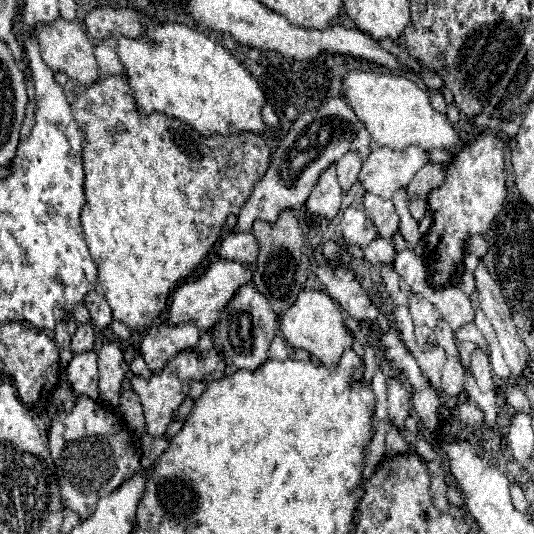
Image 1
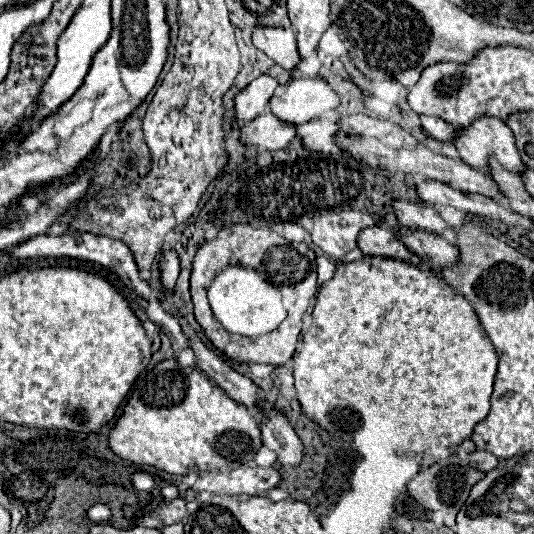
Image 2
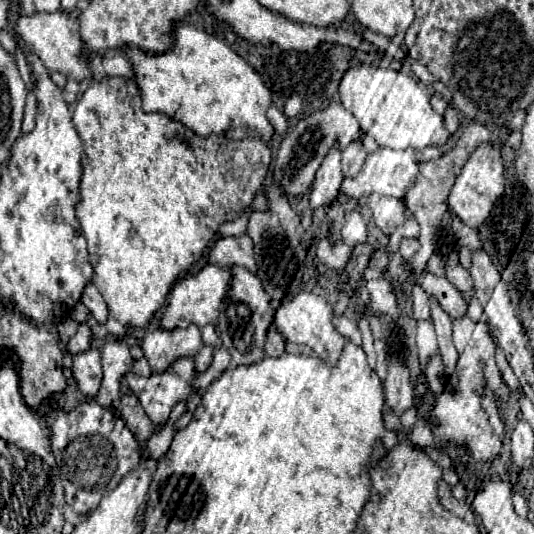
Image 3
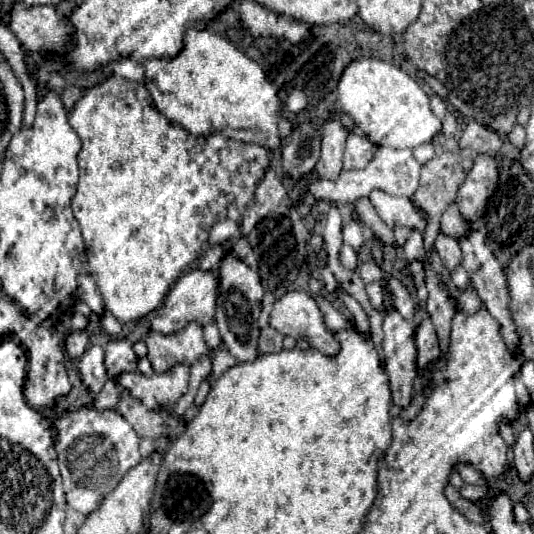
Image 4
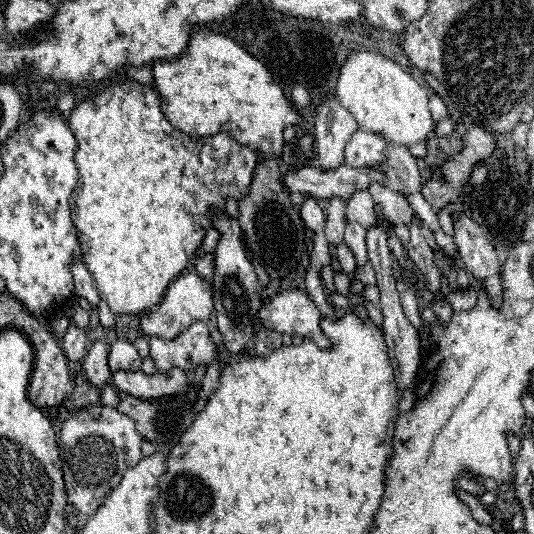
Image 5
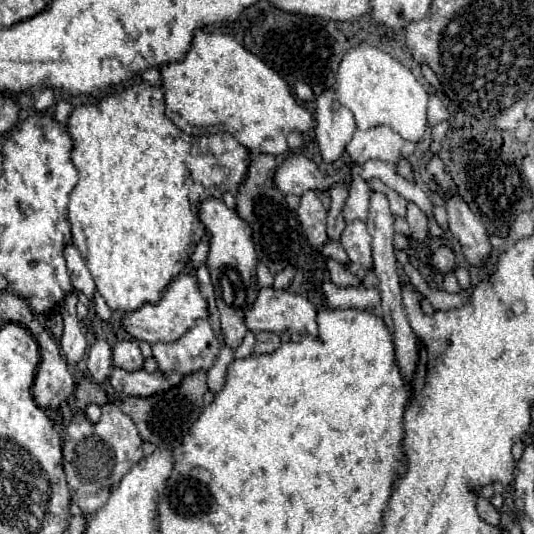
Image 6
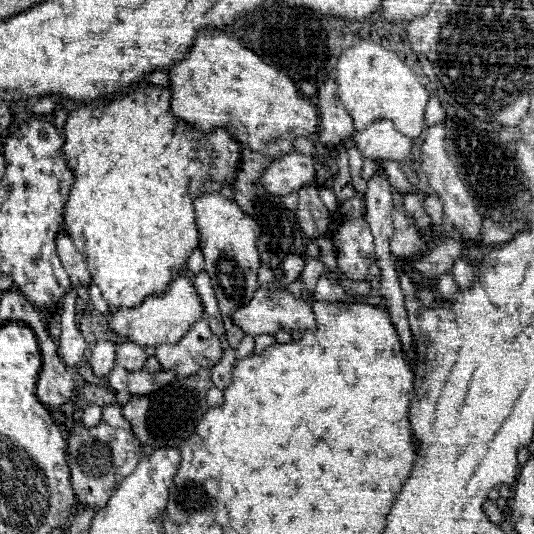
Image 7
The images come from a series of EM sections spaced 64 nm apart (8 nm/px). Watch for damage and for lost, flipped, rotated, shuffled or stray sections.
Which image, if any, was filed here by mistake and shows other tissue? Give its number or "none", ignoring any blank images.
2

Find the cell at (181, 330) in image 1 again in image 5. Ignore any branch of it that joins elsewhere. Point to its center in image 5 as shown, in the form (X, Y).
(193, 348)

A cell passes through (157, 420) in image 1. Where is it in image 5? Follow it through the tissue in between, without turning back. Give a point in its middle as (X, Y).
(153, 387)

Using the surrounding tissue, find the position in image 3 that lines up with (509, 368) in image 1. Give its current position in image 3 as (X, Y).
(509, 368)

